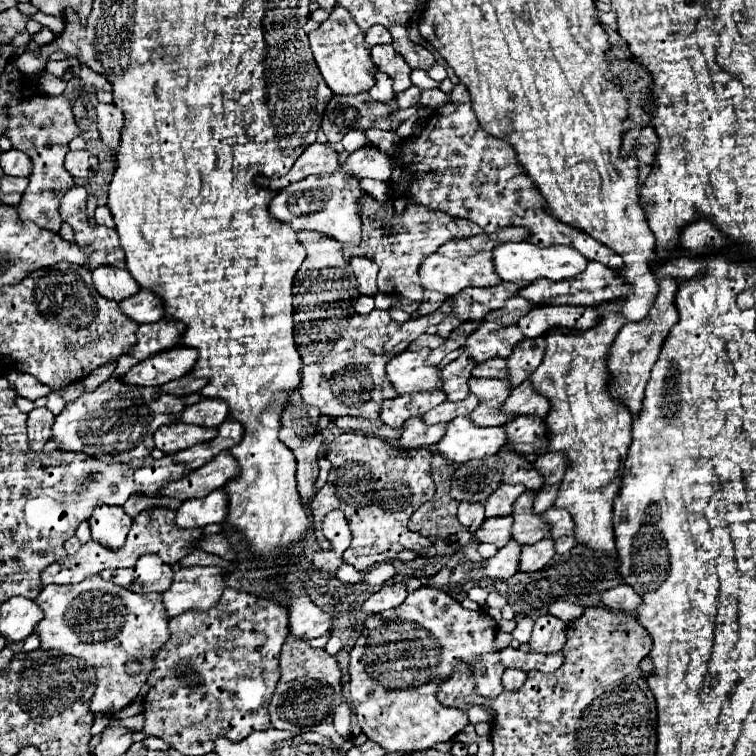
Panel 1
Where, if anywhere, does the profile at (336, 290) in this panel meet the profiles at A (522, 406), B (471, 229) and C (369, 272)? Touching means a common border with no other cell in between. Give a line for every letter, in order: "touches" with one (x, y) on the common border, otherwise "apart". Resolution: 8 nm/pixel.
A: apart
B: touches (343, 253)
C: touches (354, 276)

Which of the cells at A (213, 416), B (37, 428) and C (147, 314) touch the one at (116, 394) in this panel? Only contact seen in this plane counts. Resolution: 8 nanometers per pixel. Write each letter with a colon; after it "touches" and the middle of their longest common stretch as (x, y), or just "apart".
A: touches (182, 413)
B: touches (52, 427)
C: apart

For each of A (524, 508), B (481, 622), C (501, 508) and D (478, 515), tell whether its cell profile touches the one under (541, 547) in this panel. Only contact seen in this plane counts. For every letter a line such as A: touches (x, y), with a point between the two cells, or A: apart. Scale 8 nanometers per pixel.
A: touches (536, 541)
B: apart
C: apart
D: apart

